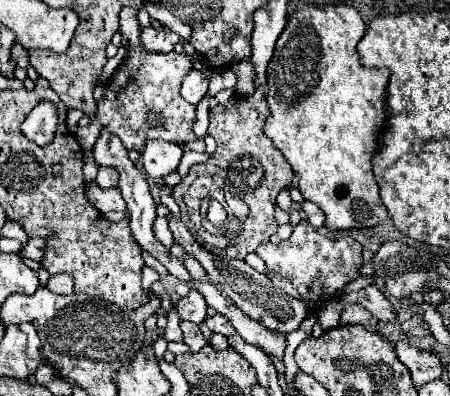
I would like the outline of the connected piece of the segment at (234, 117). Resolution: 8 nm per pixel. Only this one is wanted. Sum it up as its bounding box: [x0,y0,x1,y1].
[173,87,293,260]

